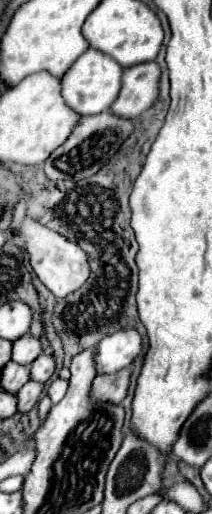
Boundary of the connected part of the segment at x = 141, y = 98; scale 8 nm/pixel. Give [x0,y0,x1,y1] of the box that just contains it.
[112,61,160,119]

